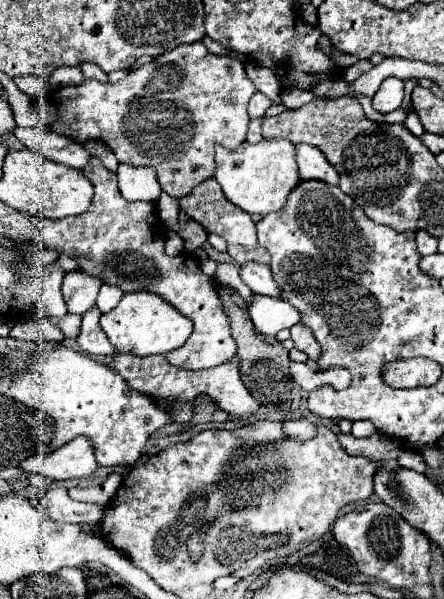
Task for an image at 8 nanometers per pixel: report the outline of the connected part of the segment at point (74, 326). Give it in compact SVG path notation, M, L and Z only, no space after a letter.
M67 312L63 318L55 318L55 316L51 316L51 314L39 314L39 316L51 320L53 324L57 324L59 330L65 334L65 338L77 338L79 326L81 326L81 316L69 314L69 312Z

